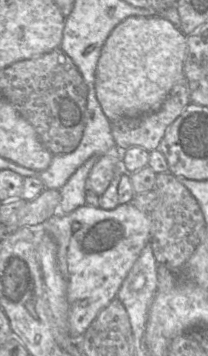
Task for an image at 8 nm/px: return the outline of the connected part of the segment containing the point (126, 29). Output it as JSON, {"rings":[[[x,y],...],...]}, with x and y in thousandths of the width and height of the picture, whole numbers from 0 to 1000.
{"rings":[[[635,45],[572,65],[514,107],[462,202],[462,267],[538,343],[755,312],[841,236],[885,219],[899,101],[813,56]]]}

